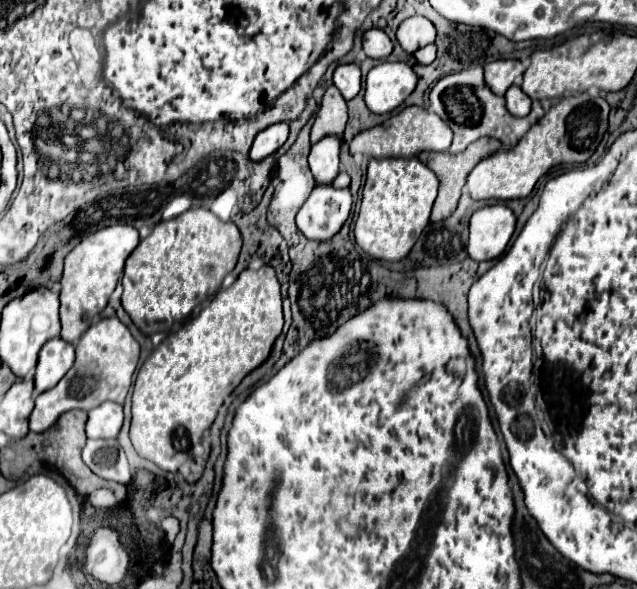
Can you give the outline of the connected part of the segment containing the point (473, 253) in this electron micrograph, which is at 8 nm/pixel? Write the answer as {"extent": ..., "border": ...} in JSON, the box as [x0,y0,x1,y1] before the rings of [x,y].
{"extent":[468,204,514,262],"border":[[[504,204],[476,210],[470,218],[468,256],[476,262],[498,258],[514,234],[514,224],[514,212]]]}

